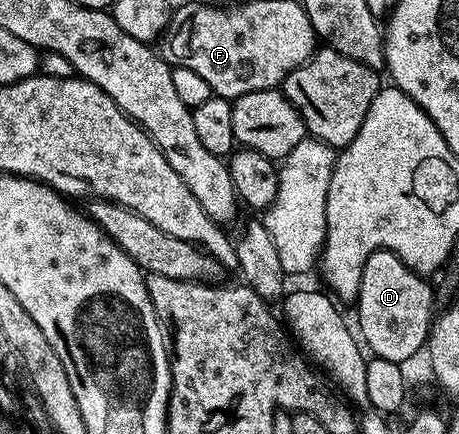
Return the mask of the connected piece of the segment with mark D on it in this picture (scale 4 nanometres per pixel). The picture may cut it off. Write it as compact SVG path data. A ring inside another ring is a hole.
M377 250L368 256L360 276L360 292L356 303L356 319L373 357L406 364L413 354L423 353L430 328L436 317L434 290L423 275L412 272L400 256L387 250Z

